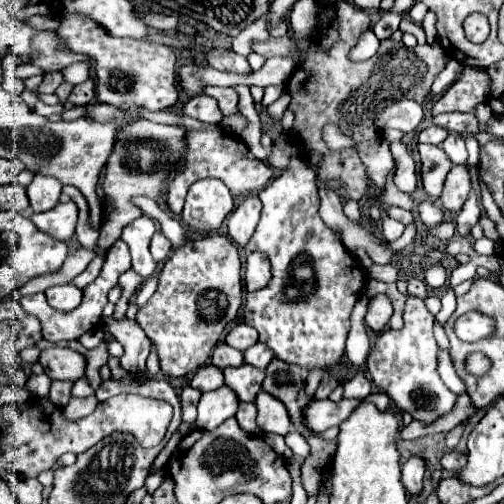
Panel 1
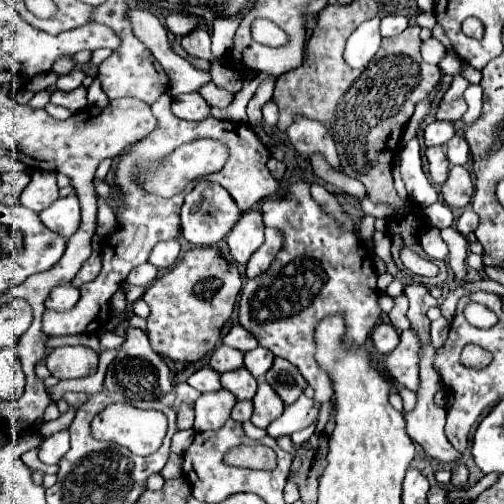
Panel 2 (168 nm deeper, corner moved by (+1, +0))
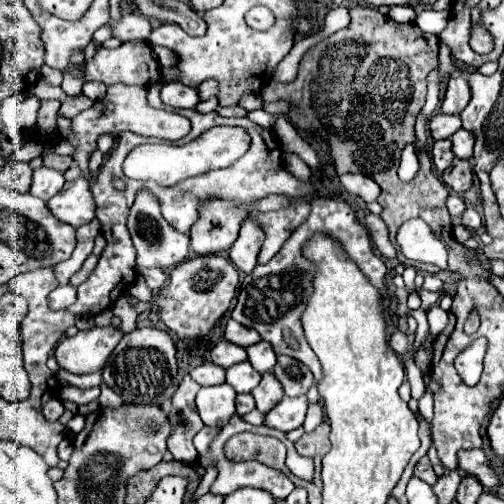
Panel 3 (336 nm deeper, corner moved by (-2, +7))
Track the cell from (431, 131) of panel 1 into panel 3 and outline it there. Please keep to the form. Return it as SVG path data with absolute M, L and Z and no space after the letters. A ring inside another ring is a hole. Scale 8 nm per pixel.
M439 112L429 120L429 130L431 130L433 140L451 138L459 128L461 128L461 118L459 116L447 116L447 114Z

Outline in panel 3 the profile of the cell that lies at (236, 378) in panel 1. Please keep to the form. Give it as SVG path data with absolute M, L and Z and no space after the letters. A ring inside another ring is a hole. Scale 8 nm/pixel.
M239 362L227 368L227 384L237 392L251 392L261 382L261 374L255 372L251 362Z

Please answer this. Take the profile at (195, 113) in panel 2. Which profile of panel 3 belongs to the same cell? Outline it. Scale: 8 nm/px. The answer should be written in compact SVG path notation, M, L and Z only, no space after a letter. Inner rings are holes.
M179 82L163 84L161 100L167 106L173 106L173 108L191 108L191 110L201 102L197 88L191 88L191 86L179 84Z

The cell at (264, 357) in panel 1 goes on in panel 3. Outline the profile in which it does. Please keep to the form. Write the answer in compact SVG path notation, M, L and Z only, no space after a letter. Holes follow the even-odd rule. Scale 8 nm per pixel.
M265 340L249 346L249 348L247 348L247 354L249 354L249 362L253 364L253 368L255 368L257 372L261 372L261 374L273 370L273 366L275 366L275 362L277 362L271 344L267 344Z

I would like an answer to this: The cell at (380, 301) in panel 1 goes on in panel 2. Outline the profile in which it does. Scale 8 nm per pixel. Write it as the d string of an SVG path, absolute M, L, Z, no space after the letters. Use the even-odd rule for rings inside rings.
M382 323L376 327L376 331L372 331L372 341L380 353L390 353L396 349L400 335L396 333L396 329L392 325Z

